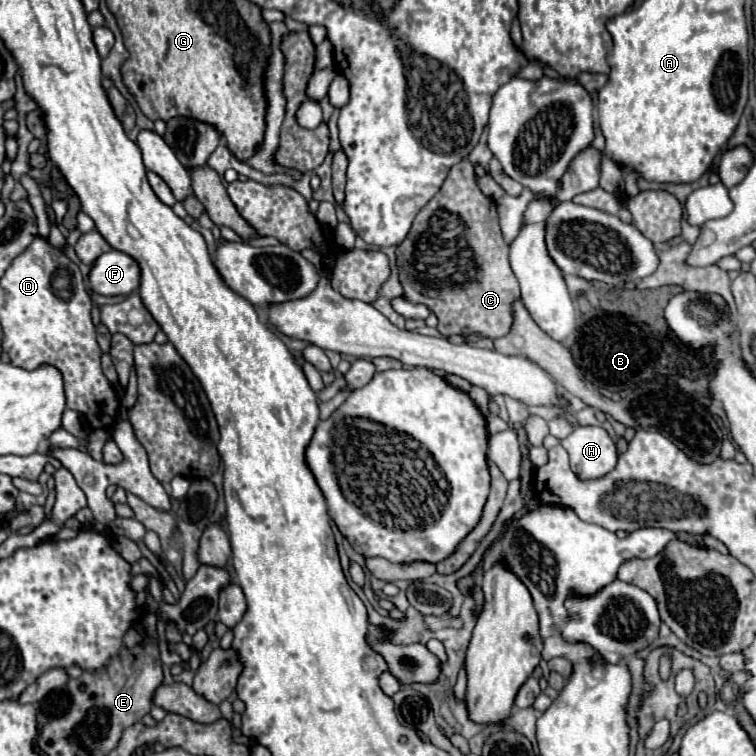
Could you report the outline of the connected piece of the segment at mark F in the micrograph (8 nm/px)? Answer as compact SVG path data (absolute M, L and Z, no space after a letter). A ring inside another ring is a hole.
M108 251L96 259L90 273L90 287L106 297L130 295L140 285L140 267L136 259L122 251Z

